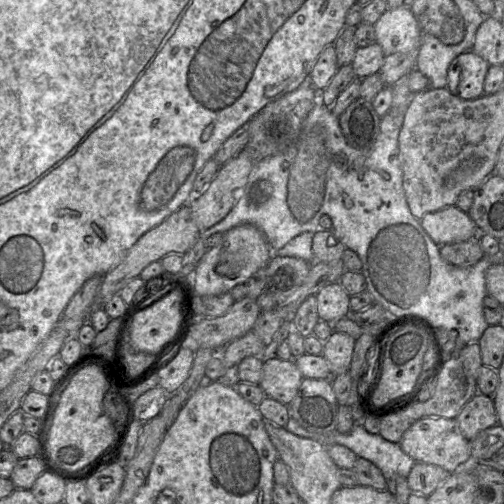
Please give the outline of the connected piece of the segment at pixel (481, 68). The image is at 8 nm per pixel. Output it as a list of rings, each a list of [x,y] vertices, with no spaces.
[[[473,51],[458,55],[449,65],[447,88],[465,100],[475,100],[484,95],[484,81],[489,64]]]

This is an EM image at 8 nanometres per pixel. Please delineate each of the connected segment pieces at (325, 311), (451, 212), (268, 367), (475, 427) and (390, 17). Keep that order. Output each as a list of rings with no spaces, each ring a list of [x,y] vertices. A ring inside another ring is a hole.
[[[340,282],[323,287],[316,294],[319,318],[327,323],[333,323],[349,316],[350,297]]]
[[[457,206],[428,213],[420,222],[438,246],[467,241],[474,236],[479,236],[479,230],[469,214]]]
[[[264,358],[259,386],[266,397],[288,405],[296,396],[304,377],[294,360]]]
[[[476,394],[456,417],[466,439],[471,441],[479,432],[498,424],[492,396]]]
[[[410,8],[387,9],[373,26],[385,56],[416,51],[421,45],[423,31]]]

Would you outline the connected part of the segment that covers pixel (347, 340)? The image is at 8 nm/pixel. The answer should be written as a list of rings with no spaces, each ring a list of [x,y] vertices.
[[[333,331],[324,343],[322,356],[326,359],[332,376],[349,371],[355,339],[343,332]]]

